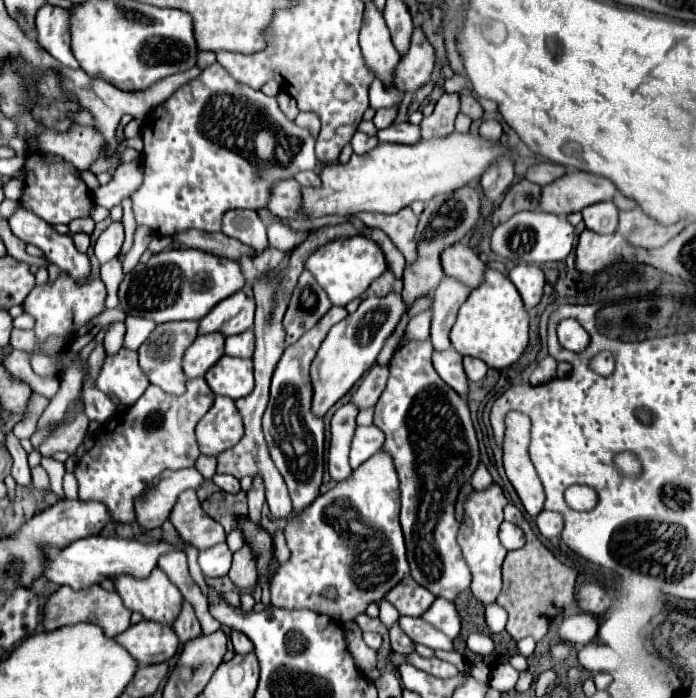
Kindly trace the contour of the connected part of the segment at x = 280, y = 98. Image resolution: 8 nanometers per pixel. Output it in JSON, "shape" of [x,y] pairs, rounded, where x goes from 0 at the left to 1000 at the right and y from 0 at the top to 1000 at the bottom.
{"shape":[[[401,130],[401,133],[398,133],[398,148],[401,148],[404,159],[407,159],[407,162],[409,162],[415,170],[424,170],[424,168],[427,168],[430,156],[427,156],[427,148],[424,148],[424,142],[421,142],[415,133],[409,133],[409,130]]]}

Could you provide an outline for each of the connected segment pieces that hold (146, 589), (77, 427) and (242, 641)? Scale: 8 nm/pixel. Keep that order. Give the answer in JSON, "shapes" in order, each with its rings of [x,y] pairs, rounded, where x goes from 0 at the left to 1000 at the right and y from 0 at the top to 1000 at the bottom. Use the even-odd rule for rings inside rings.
{"shapes":[[[[223,812],[217,824],[205,830],[191,824],[165,824],[162,838],[177,864],[188,870],[188,875],[200,875],[205,887],[249,893],[257,881],[263,852],[231,812]]],[[[114,569],[111,574],[105,574],[99,580],[99,586],[108,589],[105,600],[82,609],[82,615],[70,623],[70,629],[65,629],[56,638],[59,652],[70,655],[70,652],[76,652],[82,646],[93,646],[96,652],[108,652],[111,640],[119,635],[119,626],[122,626],[125,612],[128,612],[128,600],[125,600],[125,595],[119,589],[119,572]]],[[[332,904],[332,918],[335,918],[335,927],[338,927],[338,936],[343,936],[343,938],[355,938],[355,936],[366,933],[364,921],[358,918],[358,913],[352,913],[343,904]]]]}

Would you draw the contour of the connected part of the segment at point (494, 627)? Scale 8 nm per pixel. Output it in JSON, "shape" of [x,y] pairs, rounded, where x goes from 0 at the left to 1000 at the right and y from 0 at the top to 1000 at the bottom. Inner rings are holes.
{"shape":[[[714,864],[697,870],[697,887],[705,907],[723,907],[728,898],[728,878]]]}

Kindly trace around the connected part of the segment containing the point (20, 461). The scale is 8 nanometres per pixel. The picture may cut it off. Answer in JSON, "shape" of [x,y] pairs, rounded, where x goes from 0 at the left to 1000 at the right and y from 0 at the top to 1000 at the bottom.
{"shape":[[[10,620],[10,646],[19,655],[19,672],[16,672],[19,686],[30,698],[42,698],[45,695],[45,672],[39,666],[39,649],[33,646],[33,640],[27,638],[27,632],[19,620]]]}

